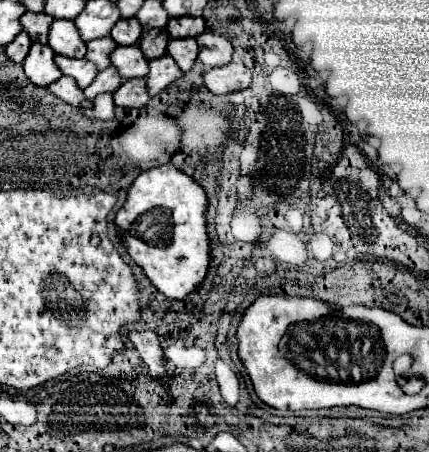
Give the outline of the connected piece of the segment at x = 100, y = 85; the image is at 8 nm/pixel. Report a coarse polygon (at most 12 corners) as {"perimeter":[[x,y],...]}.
{"perimeter":[[115,67],[99,71],[85,99],[93,101],[99,93],[113,93],[121,83]]}

